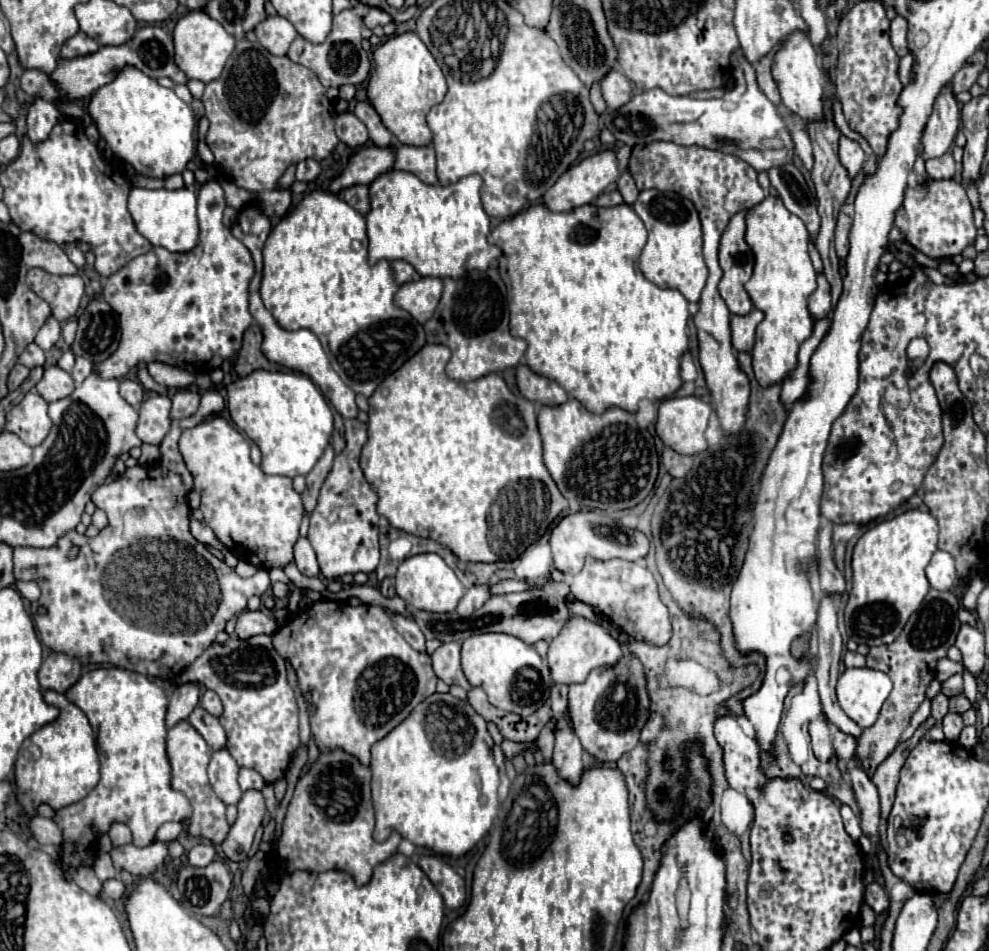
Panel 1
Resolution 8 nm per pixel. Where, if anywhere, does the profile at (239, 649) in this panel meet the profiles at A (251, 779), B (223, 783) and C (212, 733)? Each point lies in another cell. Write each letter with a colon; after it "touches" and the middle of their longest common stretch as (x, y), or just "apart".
A: touches (255, 770)
B: touches (232, 757)
C: touches (223, 730)

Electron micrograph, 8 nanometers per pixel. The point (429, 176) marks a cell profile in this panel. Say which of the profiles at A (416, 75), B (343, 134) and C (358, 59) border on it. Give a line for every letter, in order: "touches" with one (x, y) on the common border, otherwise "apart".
A: touches (414, 144)
B: apart
C: apart

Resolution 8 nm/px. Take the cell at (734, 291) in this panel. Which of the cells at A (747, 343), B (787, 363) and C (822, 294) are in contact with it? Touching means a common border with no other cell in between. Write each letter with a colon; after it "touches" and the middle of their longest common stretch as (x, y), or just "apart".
A: touches (742, 314)
B: touches (753, 261)
C: apart

